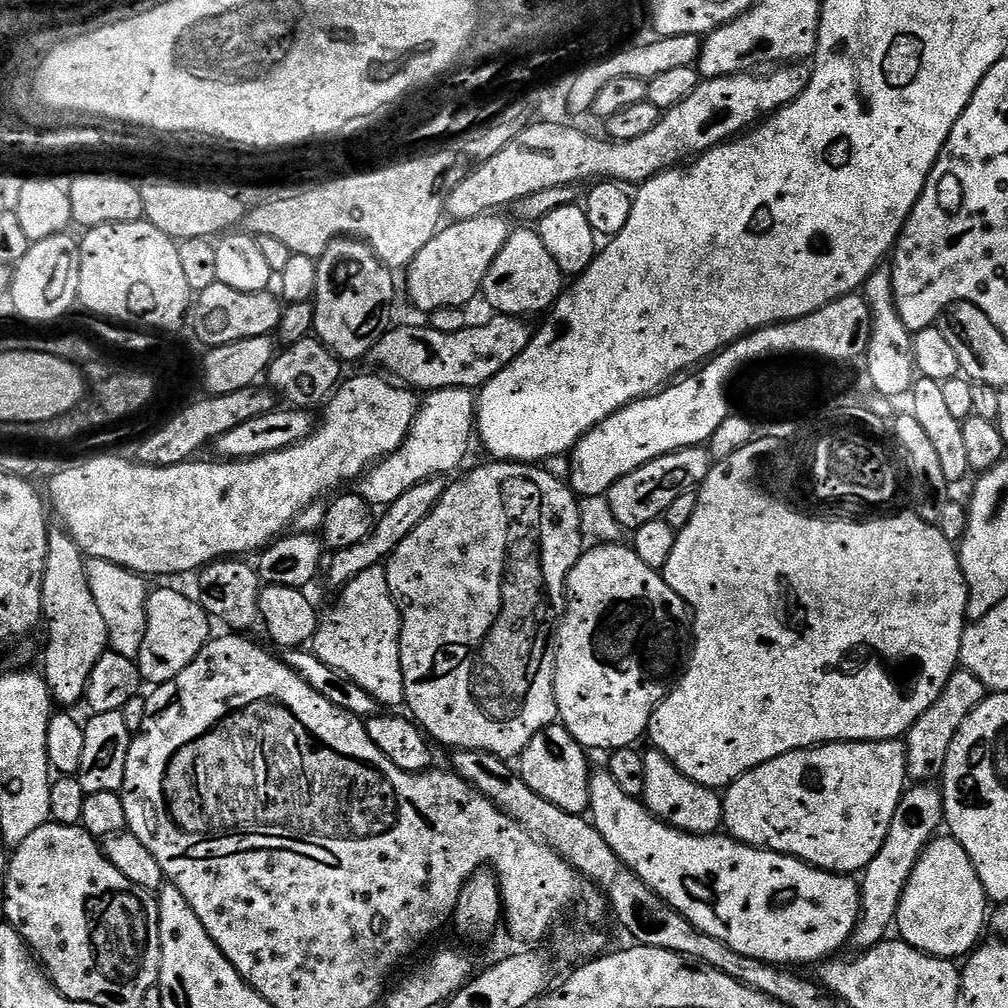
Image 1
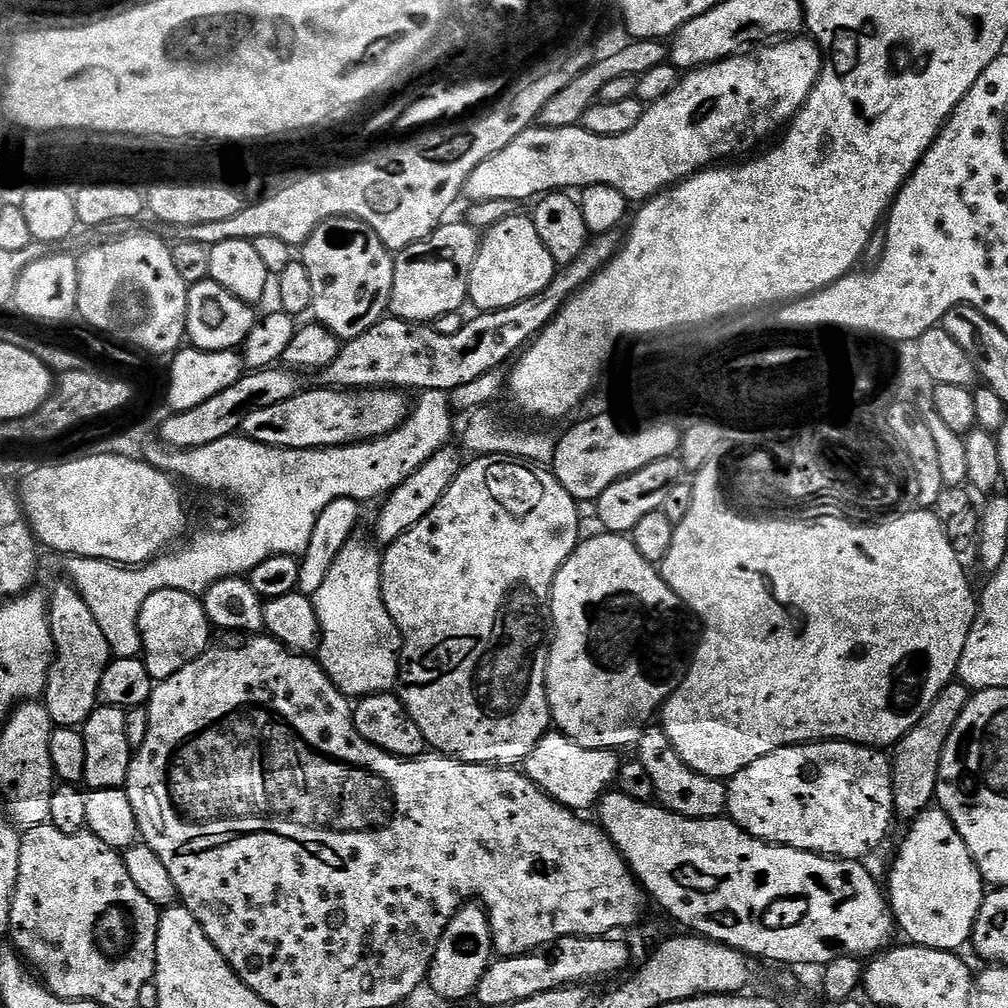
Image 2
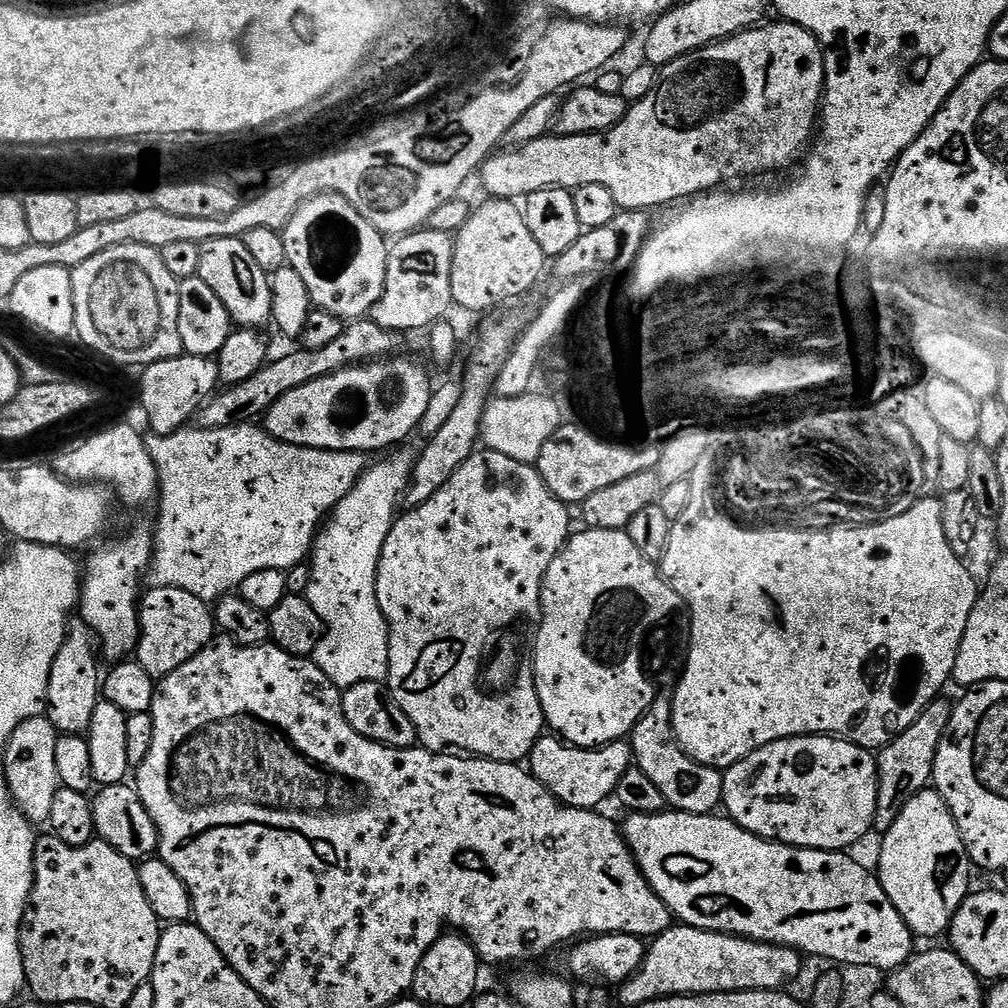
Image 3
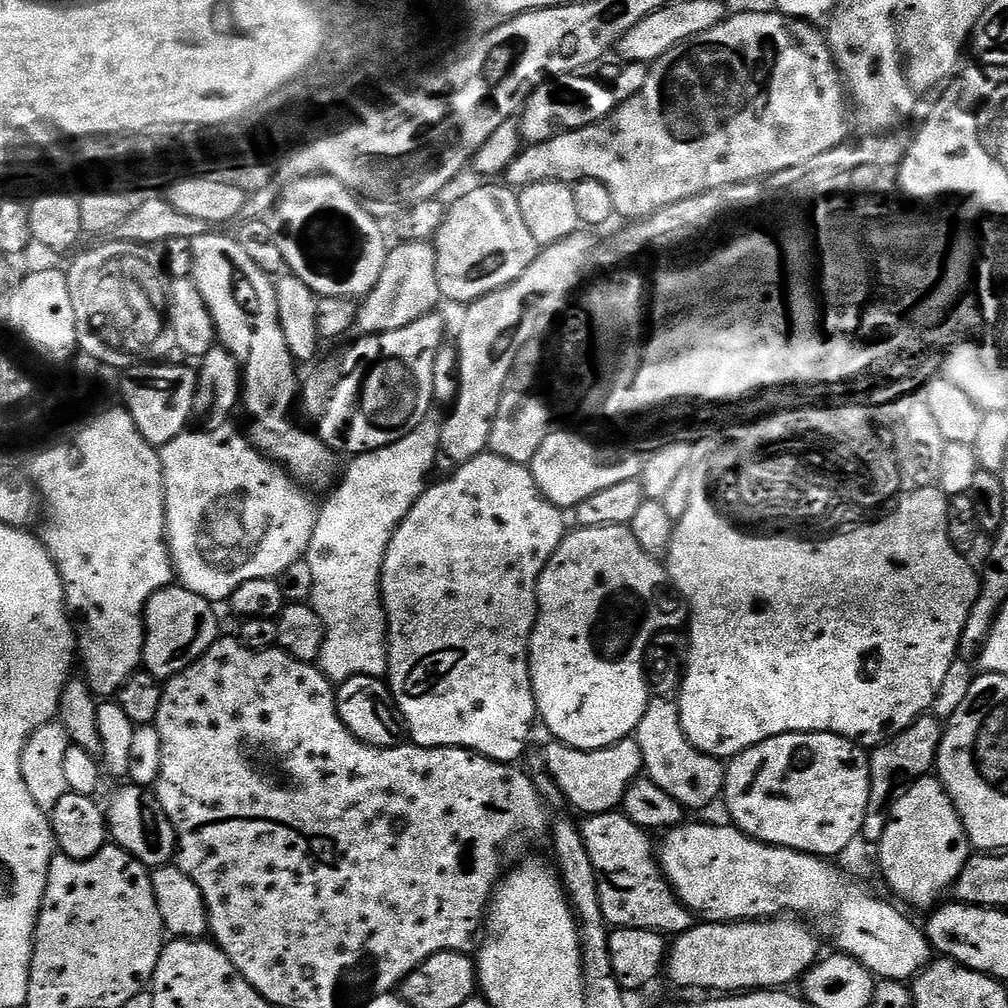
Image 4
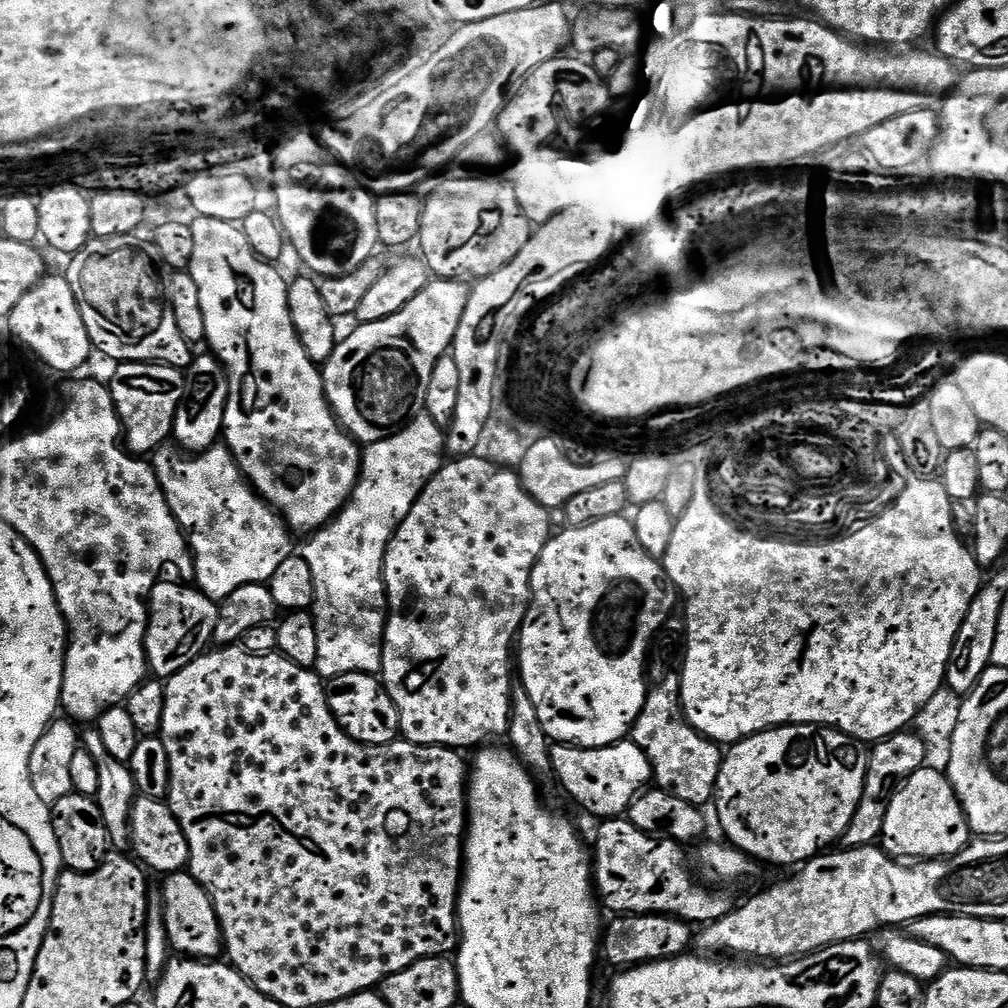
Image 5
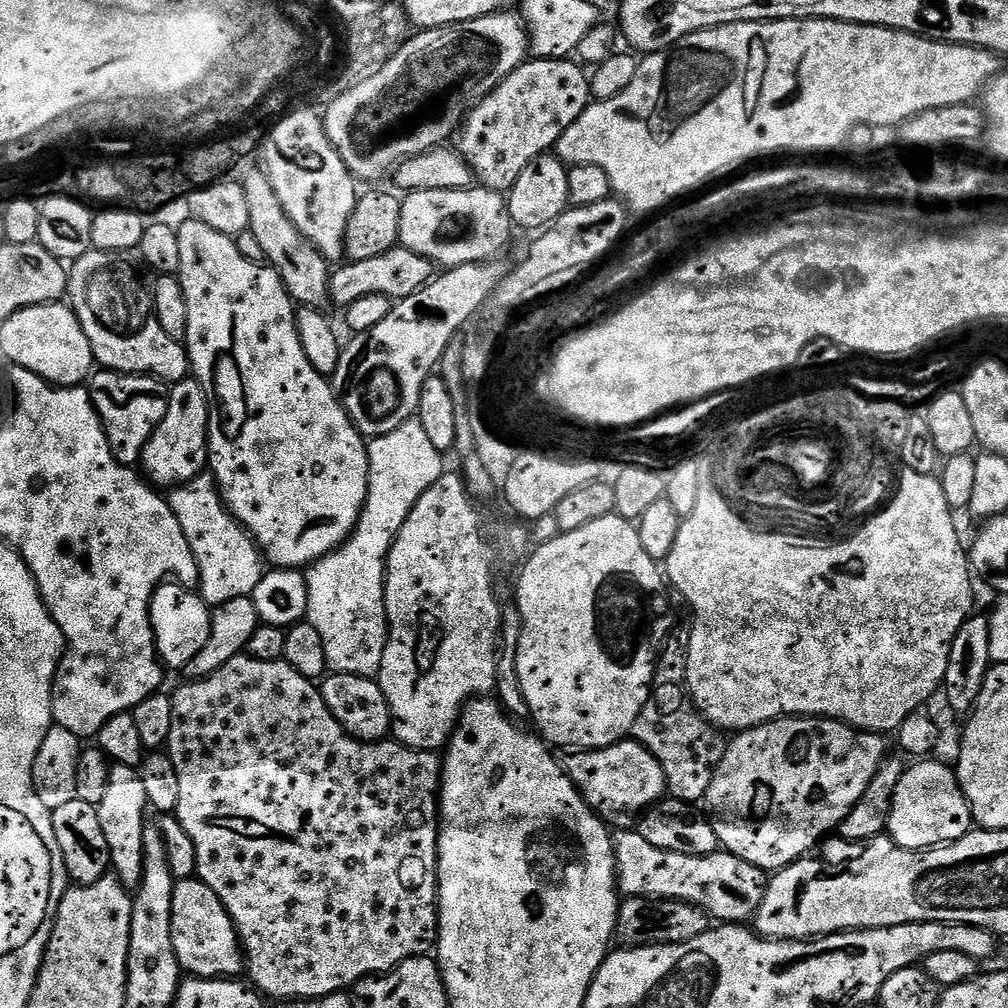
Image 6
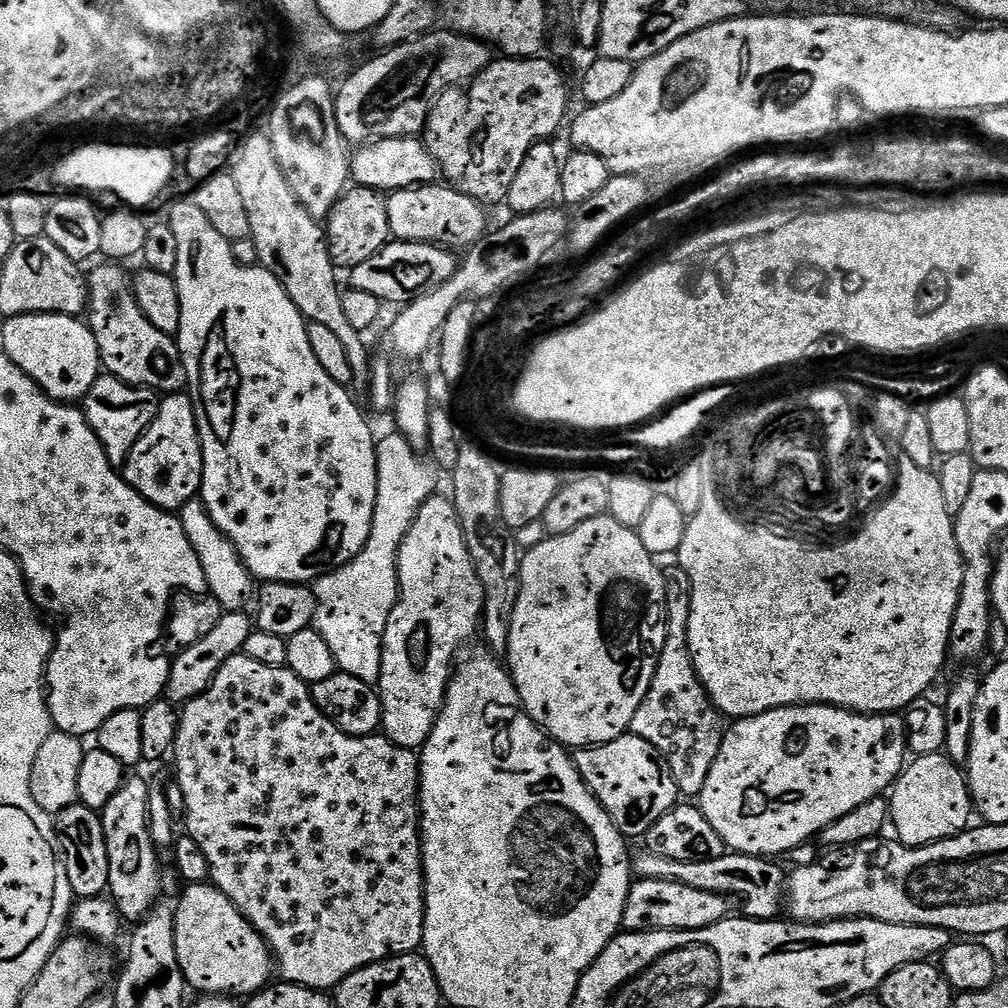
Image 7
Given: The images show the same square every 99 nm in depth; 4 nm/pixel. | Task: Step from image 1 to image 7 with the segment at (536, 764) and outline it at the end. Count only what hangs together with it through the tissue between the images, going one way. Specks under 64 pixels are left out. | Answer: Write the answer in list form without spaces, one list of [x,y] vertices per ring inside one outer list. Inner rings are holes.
[[[625,734],[605,744],[594,744],[590,748],[579,749],[574,759],[580,777],[586,781],[588,788],[596,795],[596,800],[604,807],[606,814],[610,814],[614,826],[625,838],[643,838],[650,826],[654,826],[654,822],[658,822],[662,814],[666,814],[678,803],[676,783],[670,774],[670,766],[662,758],[659,750],[640,736]]]

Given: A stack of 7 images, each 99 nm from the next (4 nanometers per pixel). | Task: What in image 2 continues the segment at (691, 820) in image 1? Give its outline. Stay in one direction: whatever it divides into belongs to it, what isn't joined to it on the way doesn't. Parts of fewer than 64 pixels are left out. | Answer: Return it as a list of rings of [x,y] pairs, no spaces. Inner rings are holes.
[[[649,726],[640,734],[634,745],[635,759],[646,766],[650,778],[654,782],[655,799],[669,812],[676,812],[691,820],[714,820],[725,815],[728,806],[728,789],[725,781],[715,780],[694,771],[674,750],[663,727]]]

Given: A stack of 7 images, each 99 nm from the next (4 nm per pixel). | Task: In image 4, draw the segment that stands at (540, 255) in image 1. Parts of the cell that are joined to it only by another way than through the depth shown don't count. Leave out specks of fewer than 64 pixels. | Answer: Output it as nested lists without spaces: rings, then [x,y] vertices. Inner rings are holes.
[[[484,182],[481,188],[472,188],[465,196],[447,205],[444,221],[440,223],[434,237],[436,249],[436,273],[440,295],[445,301],[453,300],[459,306],[467,306],[473,300],[505,288],[514,282],[534,262],[538,245],[530,235],[530,229],[522,218],[522,206],[518,206],[518,195],[511,187],[500,182]]]

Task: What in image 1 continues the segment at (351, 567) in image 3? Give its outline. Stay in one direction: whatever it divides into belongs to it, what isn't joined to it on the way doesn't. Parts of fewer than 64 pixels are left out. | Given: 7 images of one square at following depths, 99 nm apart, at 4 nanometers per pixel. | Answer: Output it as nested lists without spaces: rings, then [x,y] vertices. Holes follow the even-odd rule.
[[[377,566],[370,570],[362,570],[362,574],[355,576],[352,581],[344,585],[343,588],[339,589],[338,595],[340,596],[336,600],[336,605],[329,610],[328,613],[323,613],[322,623],[317,627],[315,636],[310,641],[311,651],[315,652],[316,657],[322,662],[326,662],[326,666],[330,666],[334,670],[338,670],[346,678],[350,678],[358,686],[362,686],[362,690],[366,690],[366,694],[370,694],[374,697],[377,705],[386,707],[388,710],[396,710],[404,704],[404,679],[402,678],[402,662],[400,661],[400,611],[398,606],[394,602],[394,598],[388,592],[388,574],[383,567]]]

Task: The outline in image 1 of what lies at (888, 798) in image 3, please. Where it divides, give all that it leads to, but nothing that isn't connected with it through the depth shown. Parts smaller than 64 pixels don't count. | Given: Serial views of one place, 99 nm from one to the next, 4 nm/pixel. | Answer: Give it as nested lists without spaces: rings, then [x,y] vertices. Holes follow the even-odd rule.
[[[963,670],[952,673],[950,682],[938,694],[934,706],[914,722],[906,733],[903,741],[906,750],[906,766],[908,767],[908,780],[912,782],[936,782],[944,775],[946,766],[946,754],[950,754],[950,742],[954,742],[954,734],[962,730],[962,722],[970,718],[970,714],[983,702],[986,689],[983,682],[974,678],[974,674]]]

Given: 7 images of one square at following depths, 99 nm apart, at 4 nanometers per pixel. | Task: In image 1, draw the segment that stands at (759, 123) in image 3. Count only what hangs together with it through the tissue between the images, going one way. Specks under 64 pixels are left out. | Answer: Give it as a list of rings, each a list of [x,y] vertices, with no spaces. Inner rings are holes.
[[[780,66],[769,76],[756,76],[760,74],[741,74],[739,76],[719,76],[717,80],[704,80],[678,106],[667,109],[661,115],[658,126],[642,134],[642,138],[634,138],[630,142],[621,144],[611,139],[595,140],[576,128],[567,128],[567,123],[542,124],[539,122],[529,123],[527,128],[518,134],[498,154],[494,154],[485,160],[484,163],[476,165],[467,176],[450,190],[446,205],[446,216],[449,221],[469,220],[478,218],[493,210],[500,210],[500,207],[510,206],[518,198],[526,198],[526,194],[538,194],[538,190],[550,190],[551,187],[562,187],[564,185],[579,185],[579,180],[591,181],[593,178],[607,178],[617,182],[623,182],[628,186],[639,186],[651,176],[657,176],[668,168],[675,168],[681,162],[695,157],[697,154],[709,152],[718,144],[723,144],[751,129],[757,122],[784,108],[790,102],[794,102],[802,94],[802,90],[808,85],[809,73],[804,72],[800,66]]]

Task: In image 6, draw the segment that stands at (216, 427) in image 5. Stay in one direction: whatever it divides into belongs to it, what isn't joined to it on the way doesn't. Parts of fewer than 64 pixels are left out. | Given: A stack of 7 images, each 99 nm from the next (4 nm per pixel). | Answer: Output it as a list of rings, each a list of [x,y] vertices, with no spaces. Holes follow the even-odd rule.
[[[195,378],[179,380],[171,385],[166,406],[166,418],[146,442],[142,457],[142,472],[157,489],[171,490],[188,484],[208,468],[208,423],[210,393]]]

